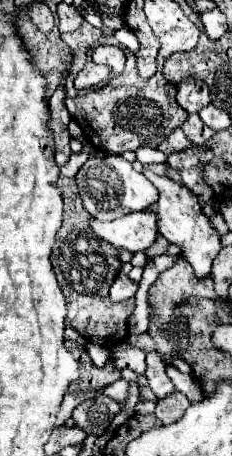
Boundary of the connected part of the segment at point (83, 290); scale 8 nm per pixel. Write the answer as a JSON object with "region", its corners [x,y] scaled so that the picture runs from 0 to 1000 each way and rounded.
{"region":[[[259,384],[250,410],[267,414],[267,428],[276,428],[276,489],[241,515],[216,572],[233,586],[241,612],[259,621],[259,634],[284,647],[284,669],[293,669],[284,717],[328,721],[388,752],[474,765],[552,739],[543,704],[578,678],[578,660],[491,664],[466,651],[466,634],[491,607],[517,599],[526,577],[560,572],[569,555],[543,546],[500,546],[483,537],[457,537],[457,529],[440,529],[388,502],[379,493],[388,467],[353,454],[353,432],[336,428],[336,410],[310,388]]]}

